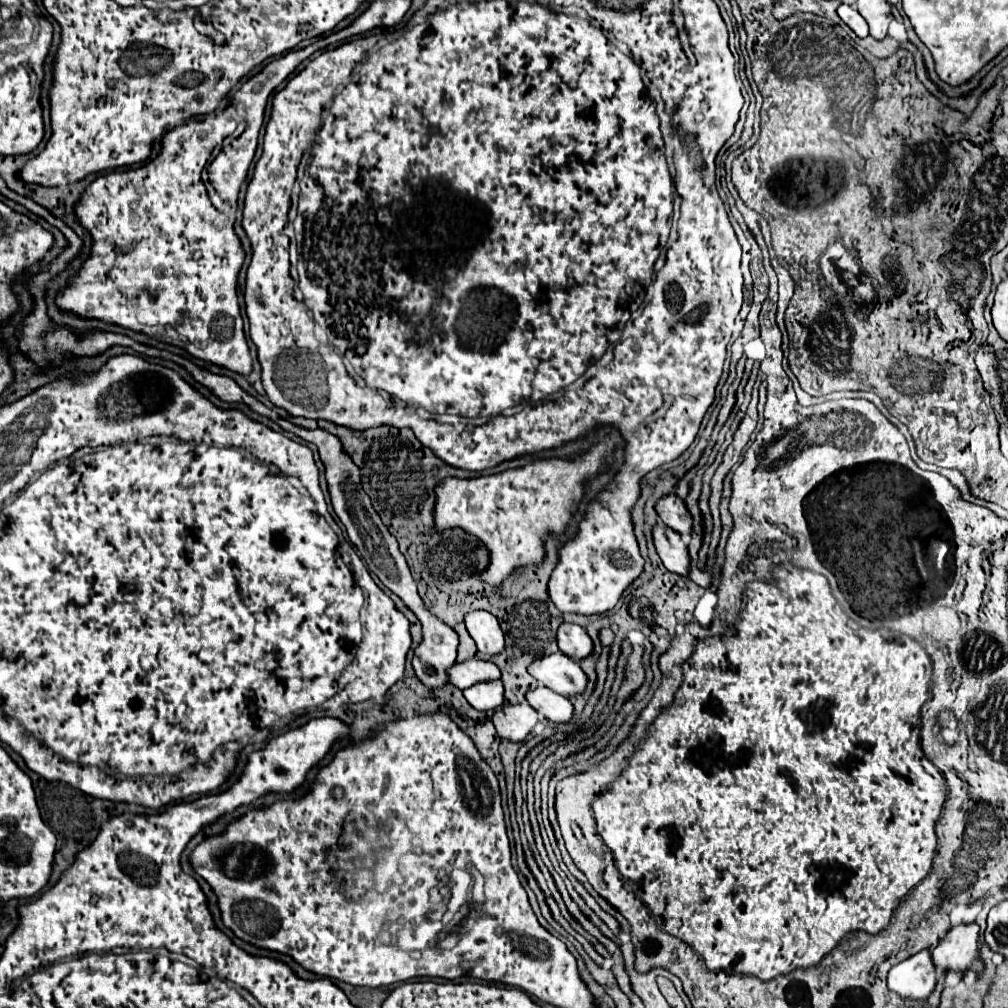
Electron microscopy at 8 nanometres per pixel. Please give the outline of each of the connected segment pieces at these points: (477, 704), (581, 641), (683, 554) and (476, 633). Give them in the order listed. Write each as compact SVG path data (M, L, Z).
M489 681L489 683L477 683L463 691L469 705L477 711L495 711L505 703L503 697L503 683L501 681Z
M563 623L557 631L557 643L559 643L561 653L565 653L567 657L571 657L575 661L589 657L595 651L591 637L579 625Z
M659 523L653 529L653 541L655 541L655 549L657 549L663 565L671 573L687 577L689 567L691 567L691 557L689 557L689 549L687 549L685 541L681 539L681 535L677 535L677 531L669 529L665 523Z
M471 611L465 615L465 625L473 641L477 643L477 649L485 655L499 655L505 649L503 631L499 627L499 621L489 611Z

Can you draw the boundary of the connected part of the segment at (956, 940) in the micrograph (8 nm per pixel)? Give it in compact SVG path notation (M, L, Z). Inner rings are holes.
M959 925L951 927L947 935L939 941L933 949L933 963L937 969L957 971L961 975L981 977L985 971L981 951L977 945L979 939L979 925Z

